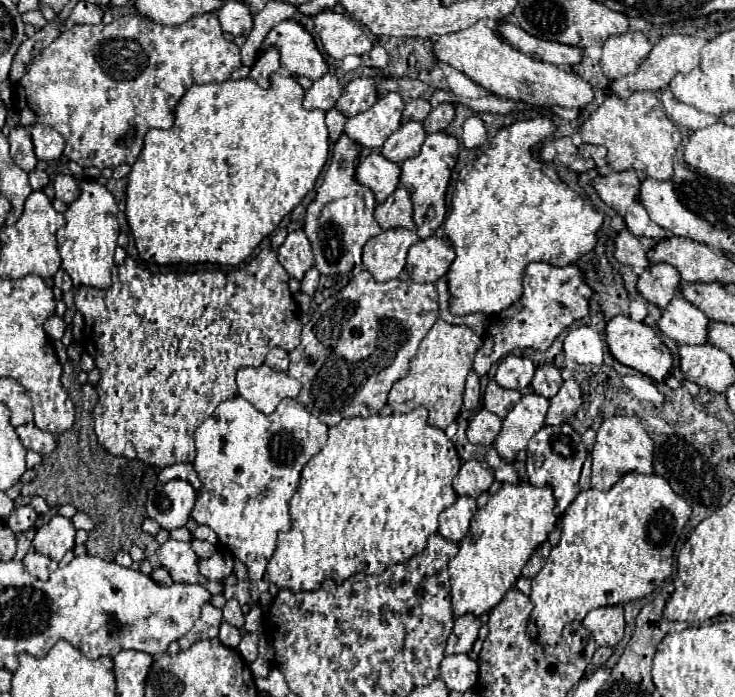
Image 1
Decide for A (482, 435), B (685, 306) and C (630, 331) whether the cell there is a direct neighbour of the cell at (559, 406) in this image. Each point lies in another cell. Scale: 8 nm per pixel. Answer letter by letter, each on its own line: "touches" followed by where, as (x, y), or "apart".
A: apart
B: apart
C: apart

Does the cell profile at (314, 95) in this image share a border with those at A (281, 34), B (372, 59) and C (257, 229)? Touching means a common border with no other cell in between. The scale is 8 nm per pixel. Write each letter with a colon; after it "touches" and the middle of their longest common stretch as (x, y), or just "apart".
A: touches (321, 77)
B: apart
C: touches (310, 108)

